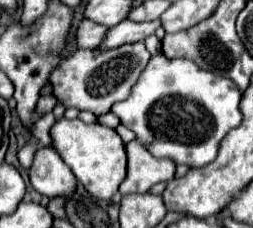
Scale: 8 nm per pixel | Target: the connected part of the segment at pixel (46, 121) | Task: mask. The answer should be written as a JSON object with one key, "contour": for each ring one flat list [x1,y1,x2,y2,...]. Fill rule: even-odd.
{"contour":[[53,112,44,114,32,127,32,135,39,140,39,146,51,145,50,129,55,124,56,119]]}

